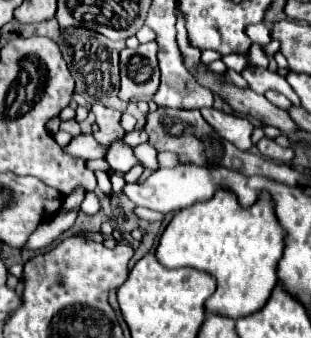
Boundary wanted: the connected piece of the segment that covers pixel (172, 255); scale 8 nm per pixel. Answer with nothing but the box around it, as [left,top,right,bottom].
[156,187,286,319]

